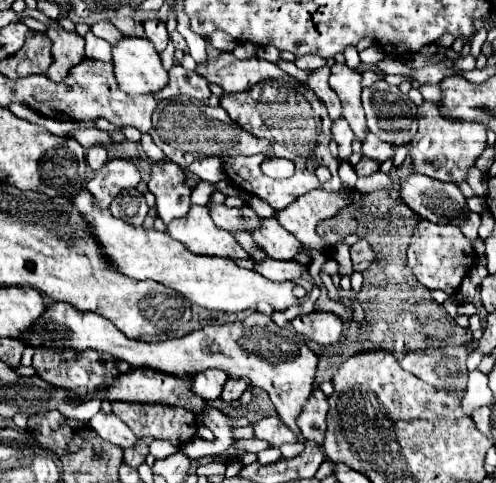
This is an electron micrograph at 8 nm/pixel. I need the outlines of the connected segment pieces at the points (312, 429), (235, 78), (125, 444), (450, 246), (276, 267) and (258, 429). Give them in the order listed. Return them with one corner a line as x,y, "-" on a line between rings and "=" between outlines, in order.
314,390
312,398
308,398
302,414
300,414
300,428
306,440
316,442
322,448
324,434
326,434
326,414
328,414
328,398
322,390
=
222,52
216,60
208,60
206,66
198,66
196,72
202,74
208,82
218,84
224,92
244,92
250,90
256,82
264,82
270,78
294,80
290,74
268,60
238,60
232,52
=
96,414
90,420
90,426
102,440
106,440
110,444
118,444
122,450
132,448
138,442
138,438
132,434
132,430
114,414
110,414
110,416
=
420,220
414,236
408,246
408,262
414,276
430,290
442,290
448,296
454,296
460,288
460,282
470,272
474,264
474,244
478,238
468,238
462,234
458,226
452,224
432,224
428,220
=
266,258
266,260
258,262
256,272
264,274
266,278
272,278
272,280
296,280
302,274
308,274
308,266
306,264
300,264
296,260
280,262
280,260
=
264,418
256,422
252,428
256,438
266,440
274,448
280,448
284,442
298,442
298,438
292,436
292,430
288,430
288,426
280,422
280,418

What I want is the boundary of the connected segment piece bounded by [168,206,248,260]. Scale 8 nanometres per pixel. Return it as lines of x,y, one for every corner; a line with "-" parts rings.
192,206
188,218
180,218
180,222
172,222
168,226
168,234
184,242
196,254
230,260
248,258
248,253
236,242
236,238
212,222
208,206

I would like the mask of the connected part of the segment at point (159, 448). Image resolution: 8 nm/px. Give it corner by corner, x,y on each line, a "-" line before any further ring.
154,440
154,446
152,446
152,454
156,460
160,458
166,458
170,454
176,452
176,446
172,446
170,442
162,442
162,440

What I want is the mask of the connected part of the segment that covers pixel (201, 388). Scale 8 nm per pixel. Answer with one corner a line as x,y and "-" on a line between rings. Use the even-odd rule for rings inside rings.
204,370
192,378
192,392
206,402
220,398
220,390
228,376
222,370

